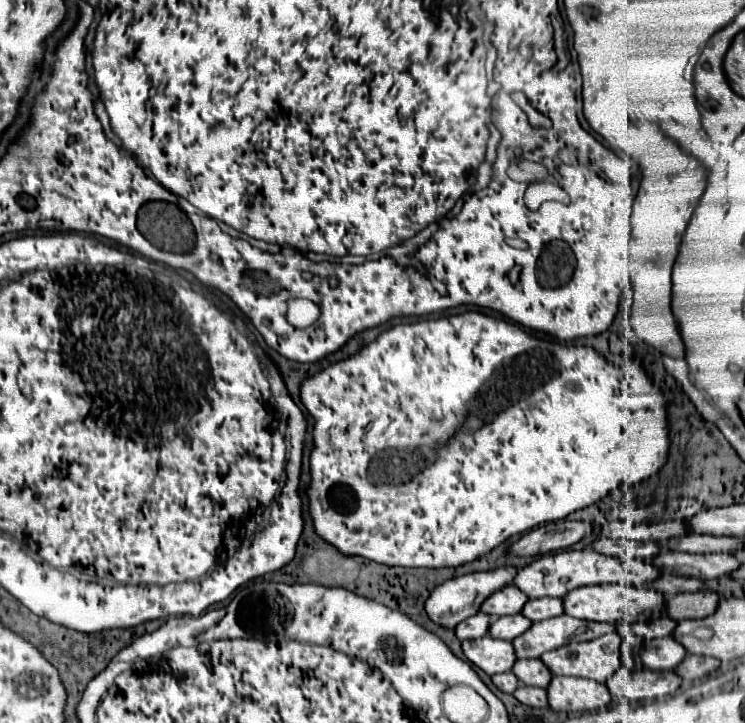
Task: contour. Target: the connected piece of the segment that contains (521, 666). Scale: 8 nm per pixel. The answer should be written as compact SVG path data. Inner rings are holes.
M519 659L515 663L513 673L517 675L517 679L521 679L521 683L543 689L547 689L553 679L553 673L541 659Z

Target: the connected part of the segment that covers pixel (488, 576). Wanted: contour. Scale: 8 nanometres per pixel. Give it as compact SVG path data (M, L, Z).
M499 567L499 569L493 569L493 571L479 571L479 573L469 573L469 575L463 575L463 577L449 579L431 593L431 597L425 601L425 611L427 611L431 621L453 629L461 621L465 621L467 617L477 615L481 611L483 601L489 599L495 591L499 591L507 585L513 585L513 579L517 575L519 575L519 567Z

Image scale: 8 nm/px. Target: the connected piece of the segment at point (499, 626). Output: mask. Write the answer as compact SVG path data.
M511 615L511 617L499 617L491 623L491 635L497 639L513 641L515 637L523 635L531 629L531 621L525 615Z

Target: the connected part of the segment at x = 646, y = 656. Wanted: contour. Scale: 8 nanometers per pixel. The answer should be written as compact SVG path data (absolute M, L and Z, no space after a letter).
M661 637L661 639L645 641L639 659L649 669L665 671L665 669L675 669L685 659L685 655L687 651L679 641L675 641L673 637Z

